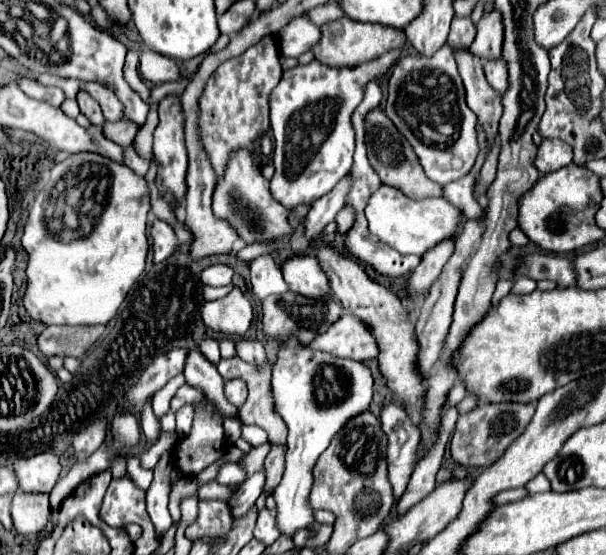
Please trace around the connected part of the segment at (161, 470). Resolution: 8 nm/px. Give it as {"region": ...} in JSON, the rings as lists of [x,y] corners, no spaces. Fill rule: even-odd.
{"region":[[[164,453],[154,467],[154,481],[150,489],[146,491],[146,511],[154,523],[156,535],[160,539],[170,529],[172,519],[168,513],[168,493],[170,493],[170,471],[174,467],[174,457],[170,453]]]}

